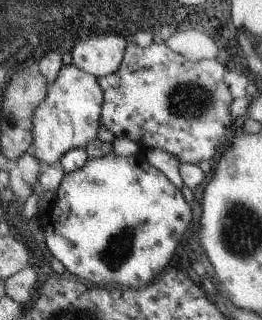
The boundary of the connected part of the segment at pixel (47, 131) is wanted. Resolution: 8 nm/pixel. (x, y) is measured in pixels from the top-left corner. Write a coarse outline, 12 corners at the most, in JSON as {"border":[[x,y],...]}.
{"border":[[66,64],[35,115],[34,152],[62,164],[103,125],[99,77]]}

